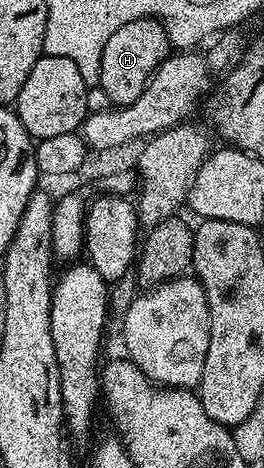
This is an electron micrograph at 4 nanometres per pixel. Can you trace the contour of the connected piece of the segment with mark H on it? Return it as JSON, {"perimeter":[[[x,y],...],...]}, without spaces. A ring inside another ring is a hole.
{"perimeter":[[[145,16],[136,22],[124,22],[124,26],[120,26],[120,30],[116,30],[108,42],[104,42],[97,87],[102,88],[111,105],[134,104],[171,52],[172,45],[161,20]]]}

